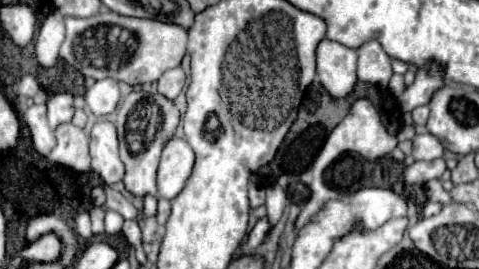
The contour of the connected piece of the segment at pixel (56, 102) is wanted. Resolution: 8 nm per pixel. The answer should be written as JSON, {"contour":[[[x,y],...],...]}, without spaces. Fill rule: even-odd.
{"contour":[[[55,93],[47,101],[47,117],[49,125],[55,129],[61,123],[69,123],[73,119],[73,95],[71,93]]]}

